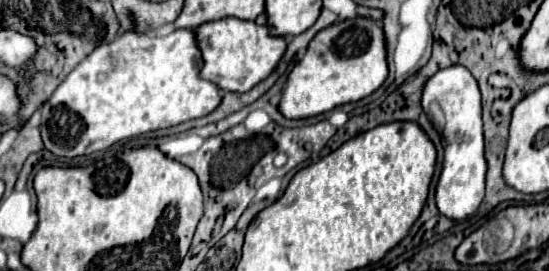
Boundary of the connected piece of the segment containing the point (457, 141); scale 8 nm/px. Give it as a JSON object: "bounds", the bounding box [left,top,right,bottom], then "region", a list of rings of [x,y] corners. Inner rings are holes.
{"bounds":[421,65,485,221],"region":[[[463,65],[439,69],[427,79],[421,95],[421,107],[431,119],[443,141],[443,169],[435,189],[435,203],[441,215],[459,221],[477,211],[485,195],[485,155],[483,155],[483,123],[481,123],[481,93],[475,77]]]}

